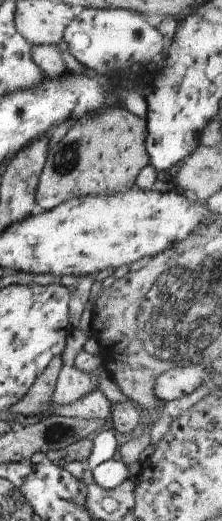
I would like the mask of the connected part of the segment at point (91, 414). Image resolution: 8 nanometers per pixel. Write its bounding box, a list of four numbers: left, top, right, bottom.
[46,389,111,420]

